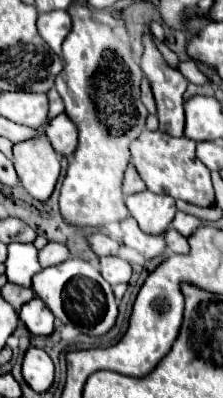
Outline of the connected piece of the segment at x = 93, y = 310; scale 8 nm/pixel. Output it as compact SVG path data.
M69 259L55 267L41 269L33 277L33 291L39 299L45 301L49 311L65 325L77 327L85 335L105 335L117 319L117 303L111 291L111 285L101 277L97 269L93 269L87 261Z

